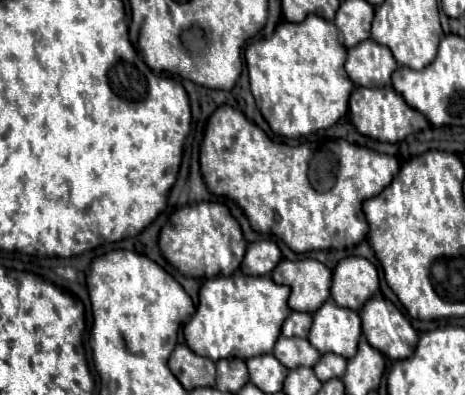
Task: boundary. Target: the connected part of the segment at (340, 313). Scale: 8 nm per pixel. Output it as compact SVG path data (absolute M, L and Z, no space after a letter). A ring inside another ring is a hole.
M331 298L313 312L313 326L309 332L309 342L321 352L341 354L351 358L357 352L357 342L361 336L361 318L351 308L337 306Z

